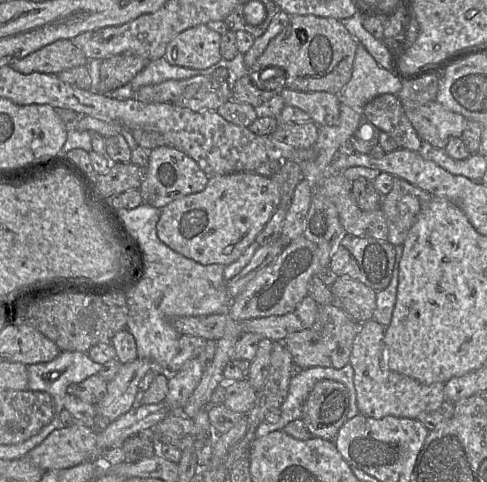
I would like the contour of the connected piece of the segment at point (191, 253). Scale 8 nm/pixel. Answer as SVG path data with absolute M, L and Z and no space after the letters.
M255 172L210 176L204 190L174 200L161 209L158 238L174 251L202 265L228 265L255 241L280 206L278 186Z

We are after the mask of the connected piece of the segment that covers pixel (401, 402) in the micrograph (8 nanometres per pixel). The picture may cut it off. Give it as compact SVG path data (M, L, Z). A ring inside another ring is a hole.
M372 318L361 324L353 342L349 364L354 371L353 382L360 414L374 419L386 416L417 419L421 413L436 411L445 401L445 384L425 385L387 368L384 335L385 328Z

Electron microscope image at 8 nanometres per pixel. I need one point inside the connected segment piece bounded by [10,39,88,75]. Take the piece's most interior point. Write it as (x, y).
(60, 55)

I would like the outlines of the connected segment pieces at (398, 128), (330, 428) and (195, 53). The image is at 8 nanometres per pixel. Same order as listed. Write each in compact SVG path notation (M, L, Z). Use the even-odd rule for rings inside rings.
M379 95L368 102L362 111L364 117L379 130L389 134L399 148L420 150L422 140L407 118L397 95Z
M324 379L310 391L301 420L313 437L333 441L347 421L349 392L340 382Z
M196 25L176 35L166 46L164 58L171 65L206 69L221 59L221 34L207 25Z

